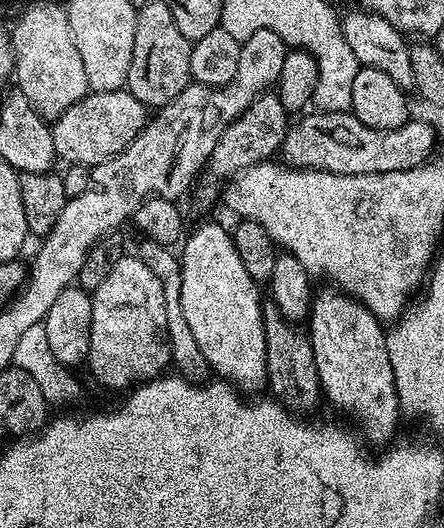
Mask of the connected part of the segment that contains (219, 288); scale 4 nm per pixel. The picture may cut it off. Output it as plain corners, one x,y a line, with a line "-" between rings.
208,221
205,225
200,225
196,230
189,232
183,238
182,244
178,249
180,258
180,270
182,271
182,316
186,319
186,323
190,327
191,333
194,334
194,339
198,342
198,348
202,350
202,355
206,359
208,369
211,370
217,378
223,379
231,383
237,390
245,391
244,389
264,389
268,376
266,375
266,331
264,330
264,305
260,301
261,286
254,279
250,279
250,274
246,271
245,265
242,264
242,258
239,257
238,251
232,242
231,232
226,228
223,229
216,221

